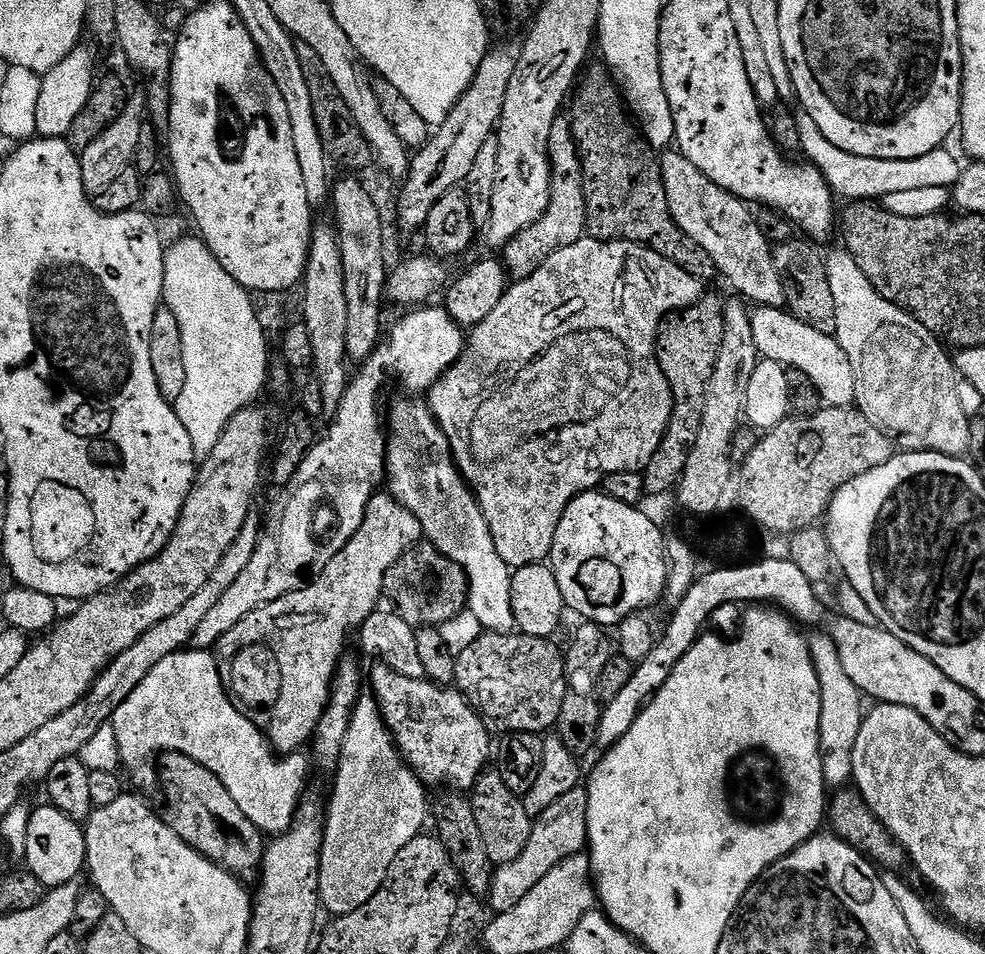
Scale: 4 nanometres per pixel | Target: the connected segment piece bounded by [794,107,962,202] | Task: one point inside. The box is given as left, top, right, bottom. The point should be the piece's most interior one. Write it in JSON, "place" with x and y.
{"place":[859,179]}

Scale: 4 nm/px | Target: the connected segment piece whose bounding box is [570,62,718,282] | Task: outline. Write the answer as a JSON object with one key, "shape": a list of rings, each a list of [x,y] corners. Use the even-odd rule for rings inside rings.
{"shape":[[[600,62],[591,64],[583,69],[570,100],[572,134],[584,173],[587,235],[593,240],[628,240],[640,244],[662,254],[674,266],[682,266],[686,274],[698,281],[717,279],[714,258],[690,234],[682,234],[672,220],[657,157],[640,135],[609,69]]]}

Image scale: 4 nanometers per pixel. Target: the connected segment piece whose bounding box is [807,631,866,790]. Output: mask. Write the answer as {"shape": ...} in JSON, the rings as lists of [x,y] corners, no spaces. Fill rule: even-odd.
{"shape":[[[827,631],[816,632],[813,636],[809,635],[807,642],[814,662],[814,670],[818,674],[818,686],[822,698],[822,714],[820,715],[822,774],[825,785],[829,789],[840,790],[852,778],[854,742],[858,742],[858,730],[866,715],[866,707],[864,708],[866,700],[858,690],[858,686],[850,682],[846,670],[842,670],[842,654],[838,654],[838,646],[834,646],[832,637]]]}

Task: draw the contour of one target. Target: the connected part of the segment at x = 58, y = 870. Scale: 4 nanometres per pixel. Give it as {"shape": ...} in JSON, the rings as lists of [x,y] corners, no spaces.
{"shape":[[[51,806],[36,808],[30,818],[30,826],[26,830],[22,859],[25,860],[27,871],[42,882],[45,889],[51,890],[63,884],[73,883],[76,875],[85,871],[87,844],[84,837],[85,829],[77,821],[71,820],[62,810]]]}

